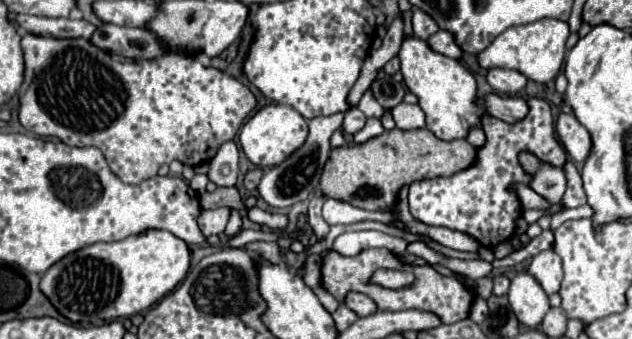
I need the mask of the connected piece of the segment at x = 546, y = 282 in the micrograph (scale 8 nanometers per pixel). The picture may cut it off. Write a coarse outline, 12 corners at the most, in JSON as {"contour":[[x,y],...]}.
{"contour":[[554,250],[536,254],[528,270],[546,294],[560,290],[564,270]]}

